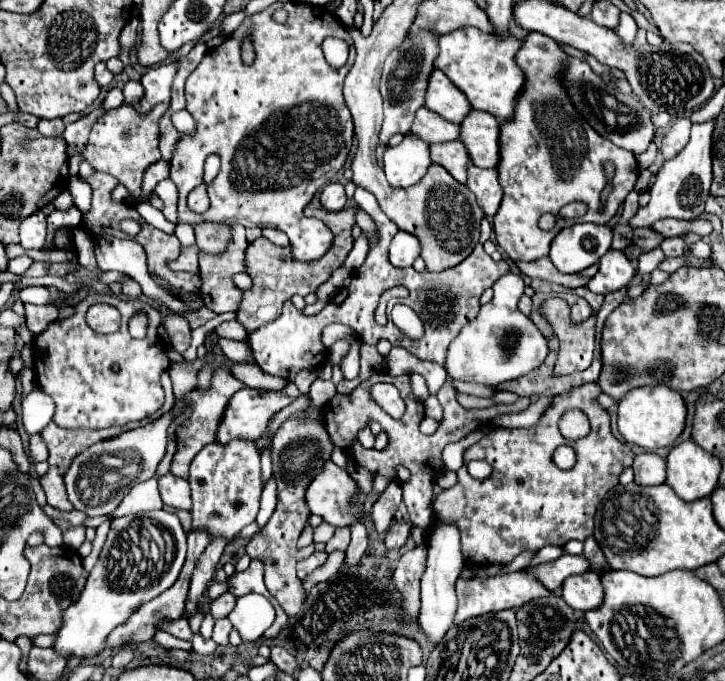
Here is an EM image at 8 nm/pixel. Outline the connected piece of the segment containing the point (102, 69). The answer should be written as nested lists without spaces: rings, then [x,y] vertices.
[[[97,63],[97,65],[95,65],[95,79],[97,79],[97,83],[99,83],[101,87],[105,87],[105,85],[111,85],[113,73],[105,67],[105,63]]]

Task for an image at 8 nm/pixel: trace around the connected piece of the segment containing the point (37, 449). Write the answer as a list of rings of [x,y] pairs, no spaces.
[[[31,435],[29,453],[31,453],[31,461],[33,461],[33,463],[47,461],[47,447],[45,447],[45,443],[41,441],[41,435]]]

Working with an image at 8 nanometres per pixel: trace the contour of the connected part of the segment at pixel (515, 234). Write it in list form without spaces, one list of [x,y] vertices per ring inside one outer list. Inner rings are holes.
[[[529,33],[527,37],[521,39],[521,47],[515,55],[517,65],[521,67],[521,71],[525,73],[525,85],[521,95],[515,101],[515,113],[511,119],[501,121],[501,141],[499,141],[499,165],[497,165],[497,173],[499,173],[499,183],[503,187],[503,201],[499,205],[497,215],[493,217],[493,227],[495,227],[495,237],[497,237],[497,245],[513,259],[513,261],[533,261],[539,257],[545,257],[549,253],[549,245],[553,241],[553,237],[567,225],[573,225],[575,221],[589,221],[589,223],[597,223],[597,225],[605,225],[609,223],[619,205],[623,203],[625,195],[635,187],[637,175],[639,175],[639,165],[633,153],[629,153],[627,149],[621,149],[617,145],[613,145],[607,137],[601,137],[585,119],[583,115],[575,109],[573,101],[569,99],[569,93],[565,89],[563,81],[563,73],[567,71],[567,61],[569,53],[563,51],[563,47],[553,41],[551,37],[545,37],[543,33]],[[605,163],[613,163],[615,173],[611,177],[611,183],[615,185],[615,191],[607,197],[607,201],[603,203],[601,209],[601,191],[603,187],[609,183],[609,179],[605,177],[603,165]],[[573,201],[583,201],[589,205],[587,213],[579,219],[557,219],[555,229],[551,231],[543,231],[537,227],[537,221],[543,213],[553,213],[559,215],[559,209],[567,203]]]

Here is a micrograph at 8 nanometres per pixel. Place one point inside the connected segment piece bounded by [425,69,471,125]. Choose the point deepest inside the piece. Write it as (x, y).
(442, 96)

